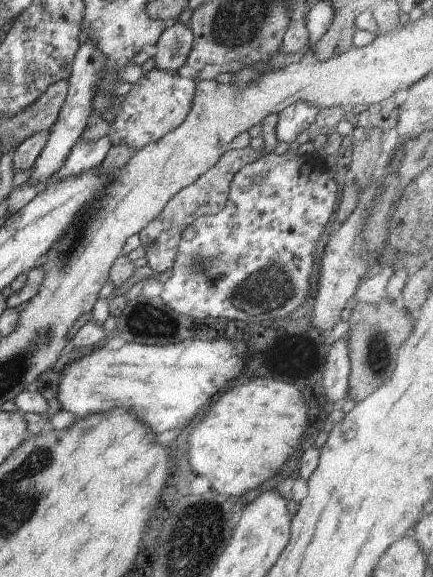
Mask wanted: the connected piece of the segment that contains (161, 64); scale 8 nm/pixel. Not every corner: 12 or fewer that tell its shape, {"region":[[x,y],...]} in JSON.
{"region":[[174,21],[157,42],[158,70],[178,72],[193,47],[188,25]]}

